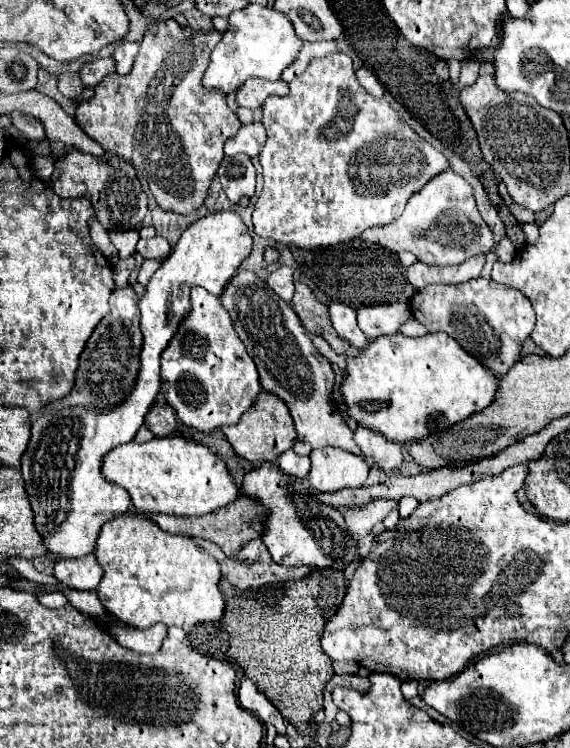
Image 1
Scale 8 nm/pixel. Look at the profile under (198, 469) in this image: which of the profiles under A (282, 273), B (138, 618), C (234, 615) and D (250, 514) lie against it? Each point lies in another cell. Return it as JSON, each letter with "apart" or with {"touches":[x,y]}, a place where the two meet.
{"A":"apart","B":{"touches":[137,513]},"C":"apart","D":{"touches":[188,515]}}

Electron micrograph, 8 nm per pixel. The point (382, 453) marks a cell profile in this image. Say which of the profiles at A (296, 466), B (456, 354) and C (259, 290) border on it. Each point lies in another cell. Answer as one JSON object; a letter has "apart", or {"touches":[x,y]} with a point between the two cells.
{"A":"apart","B":{"touches":[380,434]},"C":{"touches":[357,445]}}

